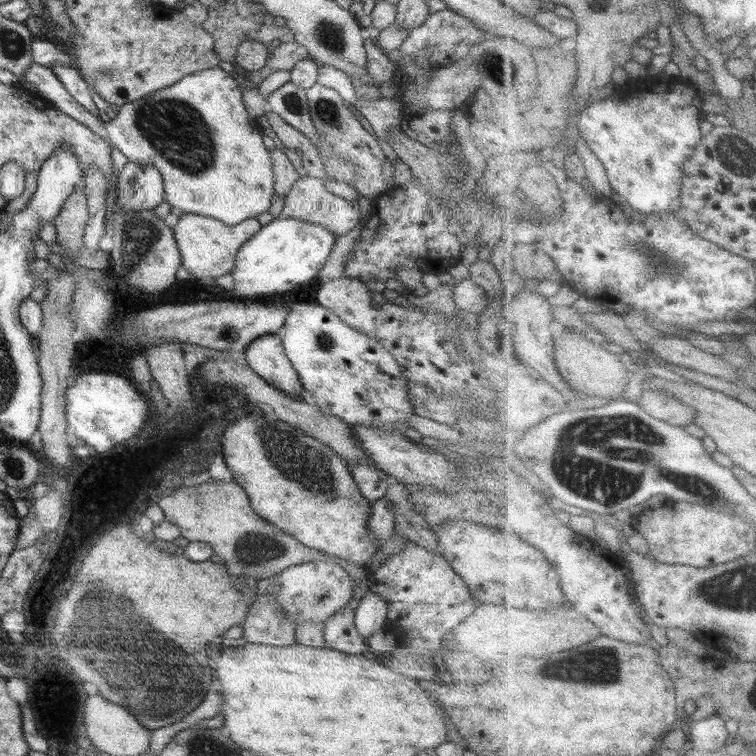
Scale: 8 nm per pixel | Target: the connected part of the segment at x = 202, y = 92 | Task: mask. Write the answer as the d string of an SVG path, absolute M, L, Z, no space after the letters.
M218 66L183 76L182 79L177 80L173 85L161 88L138 100L123 104L116 109L116 113L117 117L109 119L107 122L104 121L105 129L112 142L112 146L115 146L122 154L125 154L130 162L157 168L164 182L165 201L168 202L170 206L180 208L184 213L192 213L220 220L220 222L228 226L236 226L246 219L257 217L259 214L262 214L262 212L268 212L270 200L272 200L272 196L275 194L273 187L275 182L273 180L274 171L270 150L262 141L263 132L260 132L258 122L256 122L256 119L254 120L254 117L250 115L244 107L240 86L236 82L236 79L234 79L230 73L226 72L226 70Z

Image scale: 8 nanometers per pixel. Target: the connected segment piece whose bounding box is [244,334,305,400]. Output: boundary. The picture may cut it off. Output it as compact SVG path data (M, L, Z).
M277 334L255 338L245 348L246 362L262 380L282 390L284 396L302 399L305 389Z

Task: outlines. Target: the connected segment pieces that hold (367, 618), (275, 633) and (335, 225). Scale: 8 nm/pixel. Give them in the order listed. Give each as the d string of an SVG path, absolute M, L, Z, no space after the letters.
M369 590L355 610L354 624L360 636L366 639L383 628L387 612L388 603L379 594Z
M260 595L247 610L243 637L247 643L277 647L296 643L295 629L274 595Z
M300 177L292 185L291 192L286 194L282 211L277 218L296 218L310 224L319 224L338 237L344 236L358 223L362 223L360 221L362 217L358 211L358 202L348 201L328 192L325 182L322 180L303 177Z

